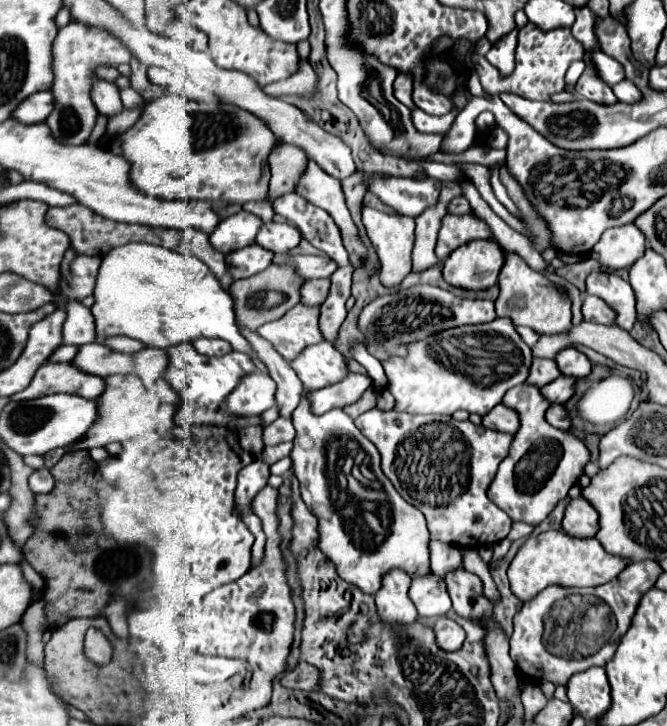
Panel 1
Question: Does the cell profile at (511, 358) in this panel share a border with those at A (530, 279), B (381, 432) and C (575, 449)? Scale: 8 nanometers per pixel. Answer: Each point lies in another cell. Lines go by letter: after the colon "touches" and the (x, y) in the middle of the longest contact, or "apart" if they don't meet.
A: touches (508, 319)
B: touches (422, 413)
C: touches (510, 388)

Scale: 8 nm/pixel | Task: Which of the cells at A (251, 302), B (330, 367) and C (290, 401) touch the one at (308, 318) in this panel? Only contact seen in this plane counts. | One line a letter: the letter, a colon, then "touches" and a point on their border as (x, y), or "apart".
A: touches (278, 318)
B: touches (306, 347)
C: touches (273, 346)

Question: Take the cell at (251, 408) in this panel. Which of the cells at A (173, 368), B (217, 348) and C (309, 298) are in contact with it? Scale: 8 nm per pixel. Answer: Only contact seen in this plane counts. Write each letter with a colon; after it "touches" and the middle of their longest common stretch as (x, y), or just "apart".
A: touches (238, 383)
B: apart
C: apart

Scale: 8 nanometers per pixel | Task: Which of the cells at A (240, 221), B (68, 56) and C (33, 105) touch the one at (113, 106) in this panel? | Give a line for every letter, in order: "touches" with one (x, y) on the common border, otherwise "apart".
A: apart
B: touches (92, 99)
C: apart

